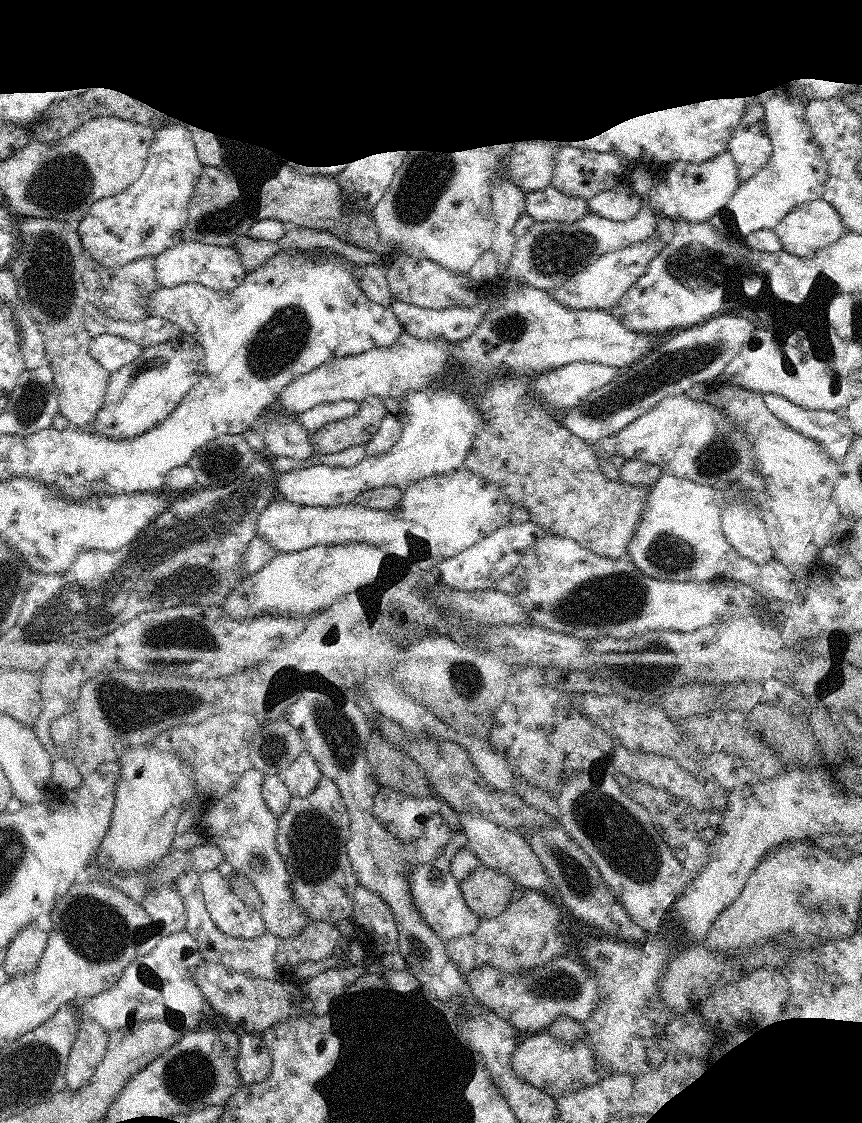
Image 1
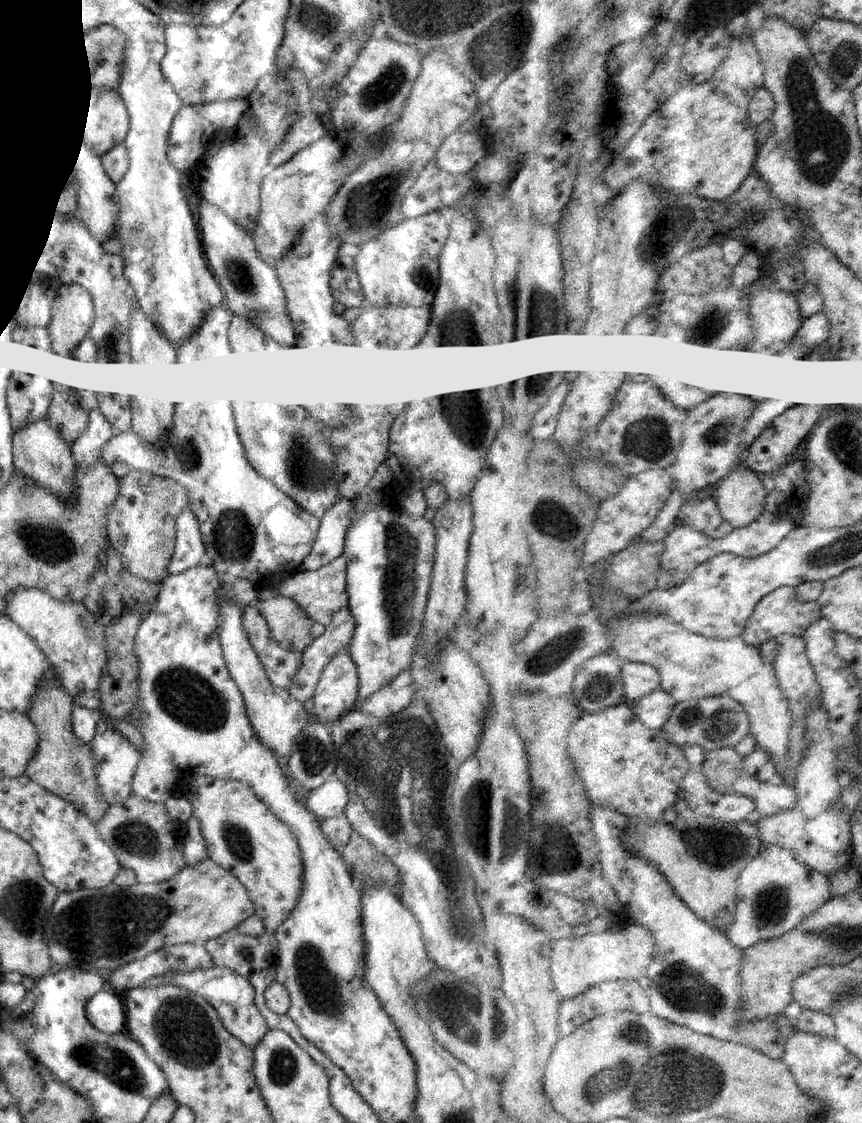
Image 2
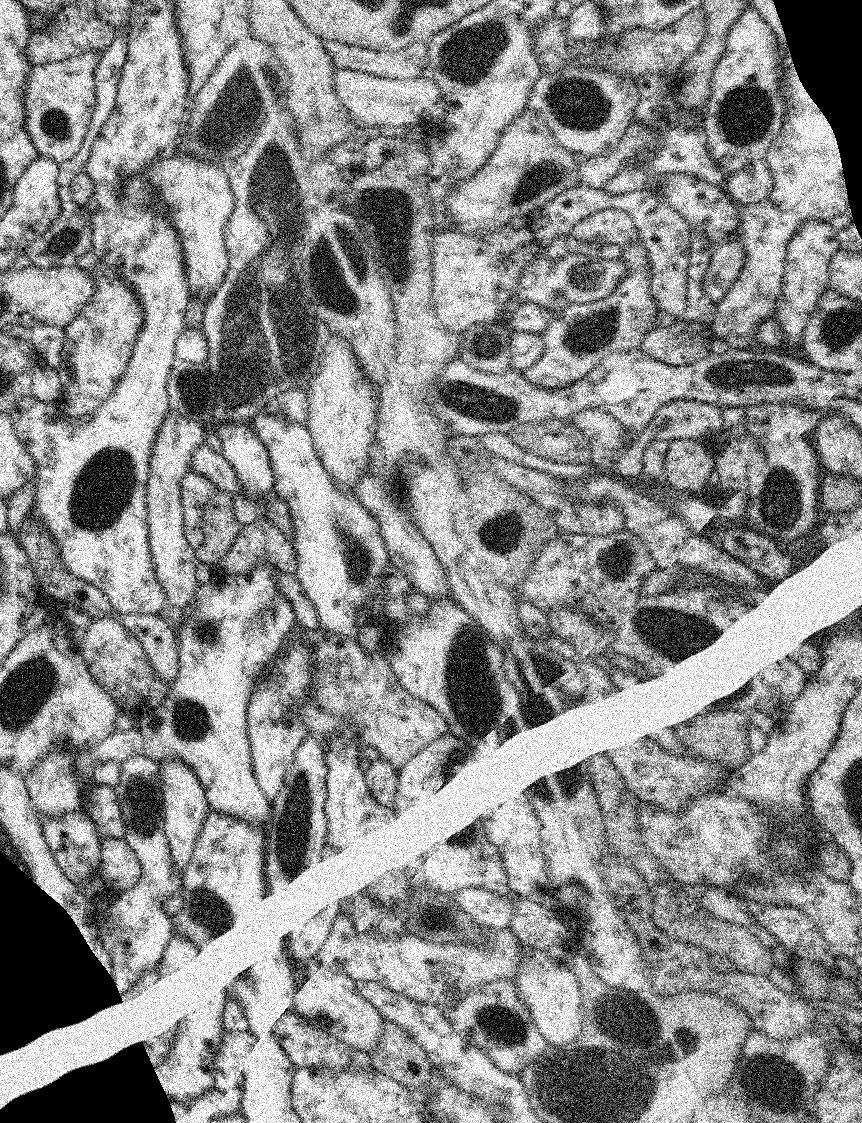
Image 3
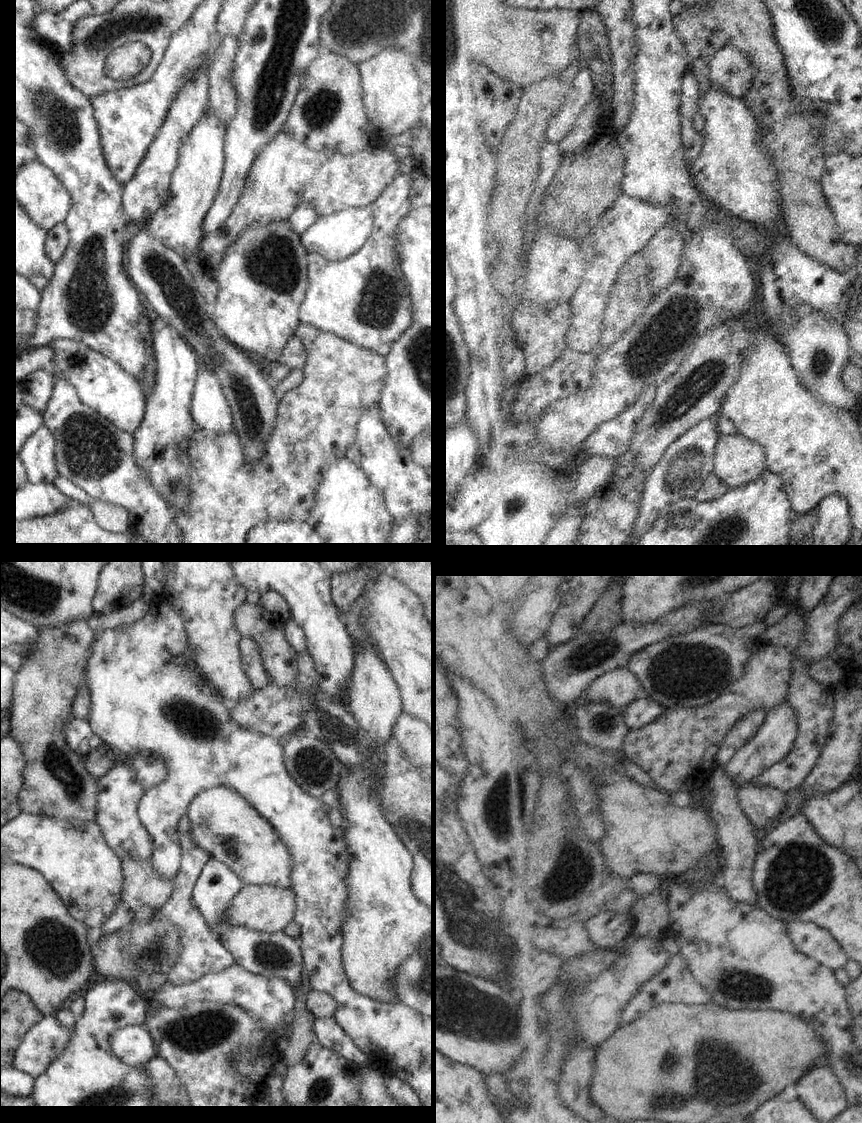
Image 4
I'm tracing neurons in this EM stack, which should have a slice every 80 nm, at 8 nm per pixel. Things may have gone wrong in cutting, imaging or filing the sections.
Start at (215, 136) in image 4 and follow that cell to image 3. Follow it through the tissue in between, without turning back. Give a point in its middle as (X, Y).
(320, 990)

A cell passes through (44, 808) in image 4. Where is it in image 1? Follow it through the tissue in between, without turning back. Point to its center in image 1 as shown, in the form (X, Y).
(223, 207)

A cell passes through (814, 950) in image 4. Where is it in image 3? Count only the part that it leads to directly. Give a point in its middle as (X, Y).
(587, 21)

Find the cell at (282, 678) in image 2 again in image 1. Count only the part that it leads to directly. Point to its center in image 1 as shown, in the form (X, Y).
(326, 413)

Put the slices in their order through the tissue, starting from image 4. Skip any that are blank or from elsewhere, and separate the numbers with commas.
4, 1, 3, 2

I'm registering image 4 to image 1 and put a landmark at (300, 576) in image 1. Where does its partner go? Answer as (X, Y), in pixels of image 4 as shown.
(423, 675)

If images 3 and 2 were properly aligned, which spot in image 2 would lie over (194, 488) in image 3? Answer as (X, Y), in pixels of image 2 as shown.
(275, 666)

